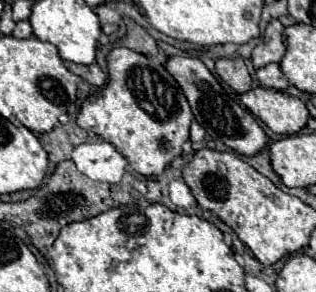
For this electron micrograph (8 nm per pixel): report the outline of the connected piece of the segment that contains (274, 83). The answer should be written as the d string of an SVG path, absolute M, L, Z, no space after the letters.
M269 63L261 69L257 69L257 79L263 87L269 87L269 89L277 89L277 91L285 91L289 87L289 81L285 79L283 71L279 69L277 63Z

